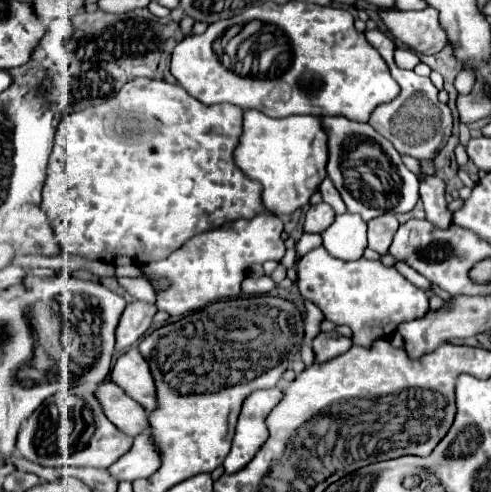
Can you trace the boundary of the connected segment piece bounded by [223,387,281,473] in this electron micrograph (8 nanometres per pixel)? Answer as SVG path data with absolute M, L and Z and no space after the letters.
M271 387L267 391L253 391L241 407L237 427L235 427L235 437L233 437L233 447L223 461L225 473L235 473L247 465L247 461L253 459L257 449L265 443L267 439L267 427L265 427L265 417L271 413L271 409L279 403L281 399L281 389Z

